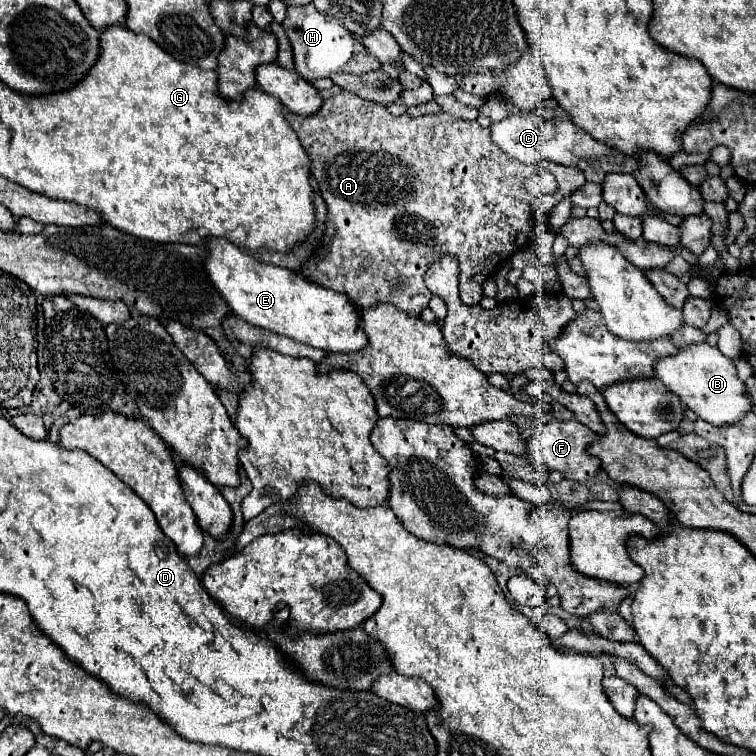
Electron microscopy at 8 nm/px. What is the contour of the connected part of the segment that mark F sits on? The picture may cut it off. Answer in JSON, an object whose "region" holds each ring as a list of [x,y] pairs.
{"region":[[[552,420],[550,426],[546,426],[542,432],[534,434],[528,440],[528,460],[538,468],[544,466],[548,470],[558,470],[564,474],[564,478],[584,482],[594,478],[600,470],[600,460],[588,454],[588,446],[592,444],[592,440],[596,440],[596,434],[578,420],[570,420],[570,422]]]}

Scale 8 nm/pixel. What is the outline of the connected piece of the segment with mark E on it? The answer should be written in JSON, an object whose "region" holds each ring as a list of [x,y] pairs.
{"region":[[[212,238],[206,248],[206,272],[238,318],[326,352],[348,354],[368,346],[368,338],[360,328],[360,310],[348,296],[322,288],[288,268],[258,262],[228,240]]]}

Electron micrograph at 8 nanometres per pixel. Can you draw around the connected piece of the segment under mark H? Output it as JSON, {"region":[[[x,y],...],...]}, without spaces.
{"region":[[[312,4],[308,6],[288,6],[288,16],[284,20],[284,30],[290,38],[294,50],[296,72],[306,80],[328,78],[336,72],[366,74],[380,68],[380,62],[350,34],[334,16],[316,12]]]}

